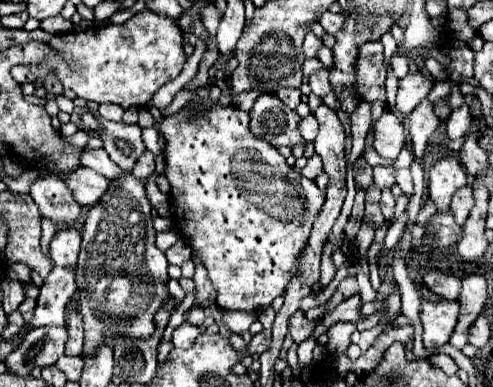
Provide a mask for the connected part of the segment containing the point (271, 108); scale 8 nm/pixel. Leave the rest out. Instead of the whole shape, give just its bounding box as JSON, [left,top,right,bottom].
[249,95,303,147]

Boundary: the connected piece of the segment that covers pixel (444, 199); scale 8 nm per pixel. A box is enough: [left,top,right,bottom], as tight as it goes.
[429,157,467,213]

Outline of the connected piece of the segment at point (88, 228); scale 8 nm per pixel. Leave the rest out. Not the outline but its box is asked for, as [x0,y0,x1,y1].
[75,175,169,359]

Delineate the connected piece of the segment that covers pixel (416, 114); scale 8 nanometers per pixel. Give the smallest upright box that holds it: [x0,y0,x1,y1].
[407,99,439,167]

